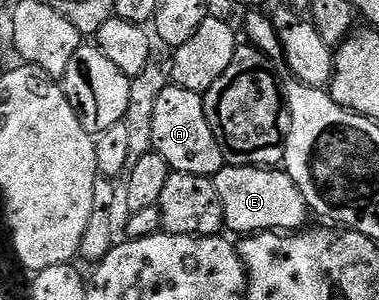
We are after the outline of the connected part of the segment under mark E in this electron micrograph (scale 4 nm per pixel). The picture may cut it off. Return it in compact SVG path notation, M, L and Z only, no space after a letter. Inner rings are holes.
M227 164L215 176L215 181L219 188L219 200L223 200L225 225L230 231L233 229L237 236L297 232L306 225L305 217L310 217L311 211L305 205L299 188L284 169Z

